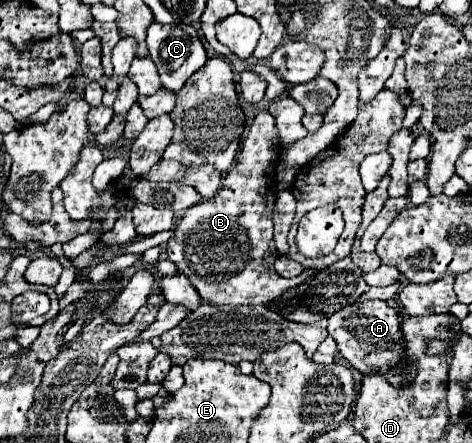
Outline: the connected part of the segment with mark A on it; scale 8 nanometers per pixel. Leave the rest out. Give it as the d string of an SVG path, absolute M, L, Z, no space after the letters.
M360 300L354 306L346 306L338 312L334 312L328 320L328 334L336 340L340 354L362 374L370 374L378 370L392 386L408 386L410 380L414 380L414 366L412 370L406 370L402 366L402 328L400 328L400 316L384 302L384 300Z

